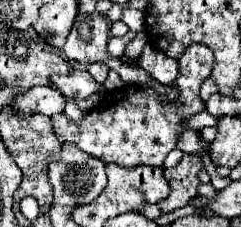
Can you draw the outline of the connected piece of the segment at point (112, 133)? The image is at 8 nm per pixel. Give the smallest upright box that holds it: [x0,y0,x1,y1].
[52,43,212,167]

